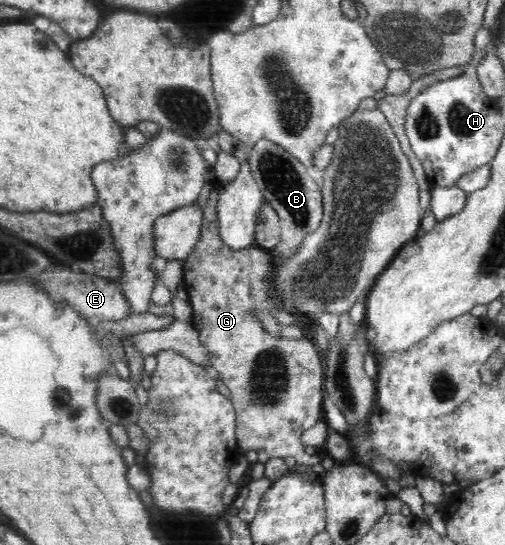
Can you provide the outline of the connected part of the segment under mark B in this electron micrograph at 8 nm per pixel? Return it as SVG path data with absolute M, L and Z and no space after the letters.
M258 140L248 152L250 170L252 171L259 191L263 194L266 203L278 213L281 229L281 240L286 242L292 253L297 251L298 245L304 240L304 237L314 229L318 229L323 220L323 198L321 187L308 175L307 167L298 159L295 159L290 153L283 150L282 147L271 143L269 140Z

